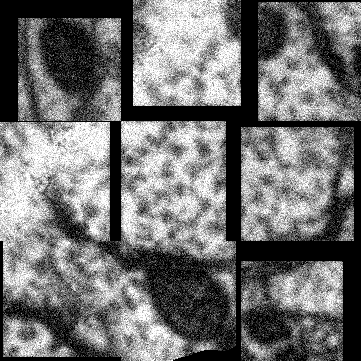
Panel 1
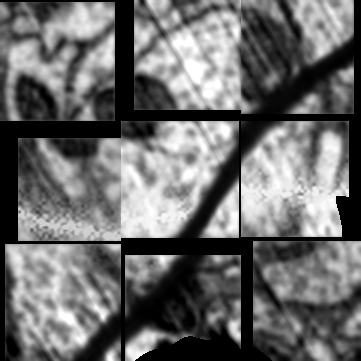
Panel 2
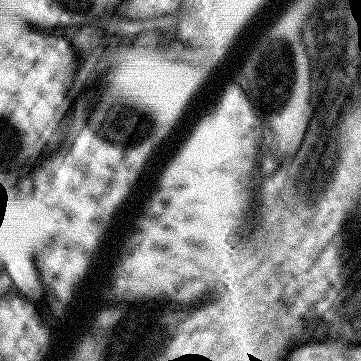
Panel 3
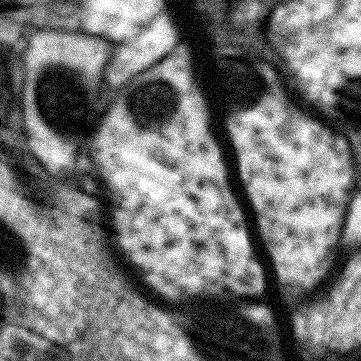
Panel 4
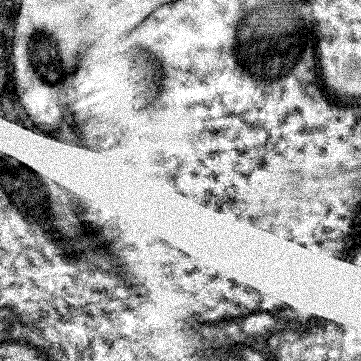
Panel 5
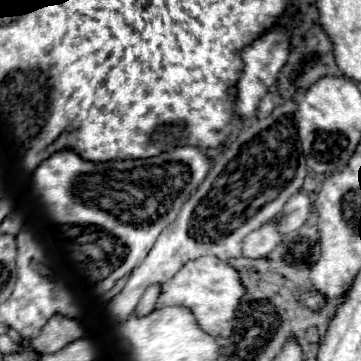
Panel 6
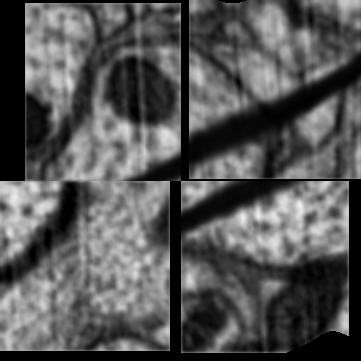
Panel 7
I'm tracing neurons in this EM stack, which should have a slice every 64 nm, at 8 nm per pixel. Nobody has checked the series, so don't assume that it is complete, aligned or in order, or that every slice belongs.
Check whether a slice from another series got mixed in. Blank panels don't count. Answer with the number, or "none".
6

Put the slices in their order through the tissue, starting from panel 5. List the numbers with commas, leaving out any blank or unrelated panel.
5, 2, 3, 4, 7, 1

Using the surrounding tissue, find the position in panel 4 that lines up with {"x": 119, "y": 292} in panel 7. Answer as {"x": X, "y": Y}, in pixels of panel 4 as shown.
{"x": 54, "y": 318}

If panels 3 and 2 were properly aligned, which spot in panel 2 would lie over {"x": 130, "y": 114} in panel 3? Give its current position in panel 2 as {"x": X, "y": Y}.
{"x": 248, "y": 61}

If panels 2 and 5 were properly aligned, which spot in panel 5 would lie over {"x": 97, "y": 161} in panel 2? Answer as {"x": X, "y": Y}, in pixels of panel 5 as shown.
{"x": 74, "y": 82}

